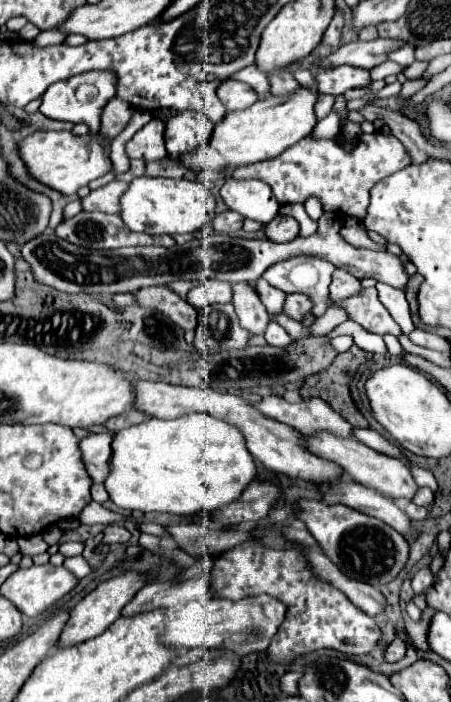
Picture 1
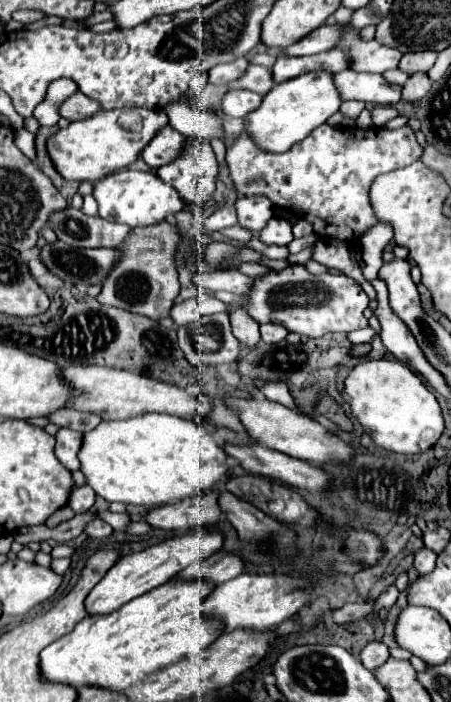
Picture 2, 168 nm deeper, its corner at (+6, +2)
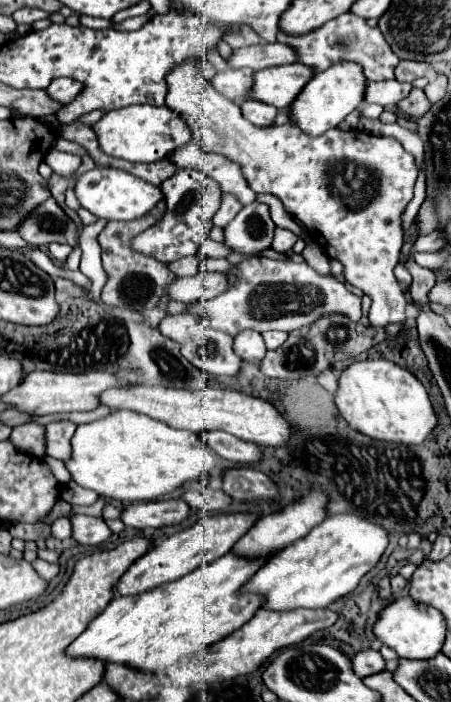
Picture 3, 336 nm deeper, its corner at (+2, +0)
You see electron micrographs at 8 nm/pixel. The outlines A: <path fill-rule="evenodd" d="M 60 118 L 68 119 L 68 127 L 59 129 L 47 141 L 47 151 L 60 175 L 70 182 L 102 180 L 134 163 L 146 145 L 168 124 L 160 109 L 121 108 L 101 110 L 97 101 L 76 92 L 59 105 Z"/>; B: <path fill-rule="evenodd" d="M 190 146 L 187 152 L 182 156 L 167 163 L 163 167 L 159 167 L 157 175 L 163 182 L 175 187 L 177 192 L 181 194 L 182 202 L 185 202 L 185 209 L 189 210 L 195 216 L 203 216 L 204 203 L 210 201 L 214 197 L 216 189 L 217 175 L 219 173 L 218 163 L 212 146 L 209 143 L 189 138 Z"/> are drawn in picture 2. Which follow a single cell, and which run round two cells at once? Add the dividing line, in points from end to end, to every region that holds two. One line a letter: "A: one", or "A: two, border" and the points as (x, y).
A: two, border (100, 109), (91, 116), (71, 122)
B: one

